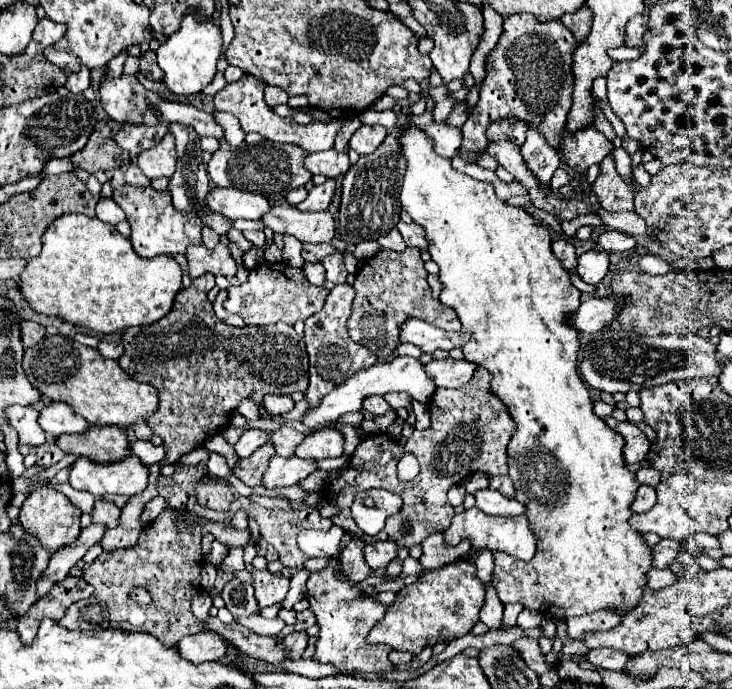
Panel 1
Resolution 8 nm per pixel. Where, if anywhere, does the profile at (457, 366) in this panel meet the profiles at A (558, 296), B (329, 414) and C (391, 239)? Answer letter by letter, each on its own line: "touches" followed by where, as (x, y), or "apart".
A: touches (470, 361)
B: touches (428, 376)
C: apart

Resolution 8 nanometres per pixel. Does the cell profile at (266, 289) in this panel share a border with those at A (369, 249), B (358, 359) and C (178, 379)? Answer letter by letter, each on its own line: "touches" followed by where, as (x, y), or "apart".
A: apart
B: touches (318, 310)
C: touches (270, 324)

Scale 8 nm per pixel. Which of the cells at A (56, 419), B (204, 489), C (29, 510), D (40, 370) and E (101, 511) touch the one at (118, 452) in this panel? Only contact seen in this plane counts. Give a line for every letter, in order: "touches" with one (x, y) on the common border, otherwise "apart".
A: touches (73, 433)
B: apart
C: apart
D: touches (110, 425)
E: apart

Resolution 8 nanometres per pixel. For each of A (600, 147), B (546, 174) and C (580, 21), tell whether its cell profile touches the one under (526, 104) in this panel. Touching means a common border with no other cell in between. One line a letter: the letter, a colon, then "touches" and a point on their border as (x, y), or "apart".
A: touches (562, 138)
B: touches (543, 138)
C: touches (569, 30)

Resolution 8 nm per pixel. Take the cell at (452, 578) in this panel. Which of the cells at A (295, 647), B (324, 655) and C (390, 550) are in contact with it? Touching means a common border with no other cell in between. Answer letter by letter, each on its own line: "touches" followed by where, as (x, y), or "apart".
A: apart
B: touches (373, 626)
C: apart

